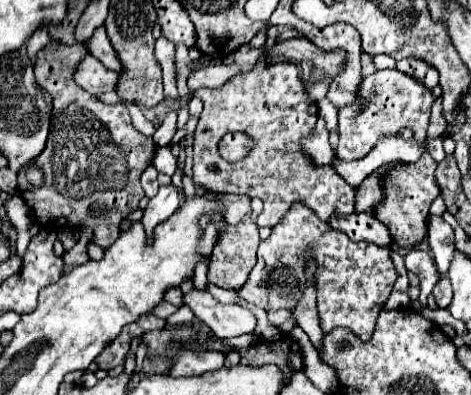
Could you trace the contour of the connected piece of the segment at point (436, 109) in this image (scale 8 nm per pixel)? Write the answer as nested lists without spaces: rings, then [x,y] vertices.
[[[438,97],[434,100],[431,107],[431,116],[427,131],[428,138],[436,138],[445,133],[447,127],[447,120],[442,114],[442,97]]]

